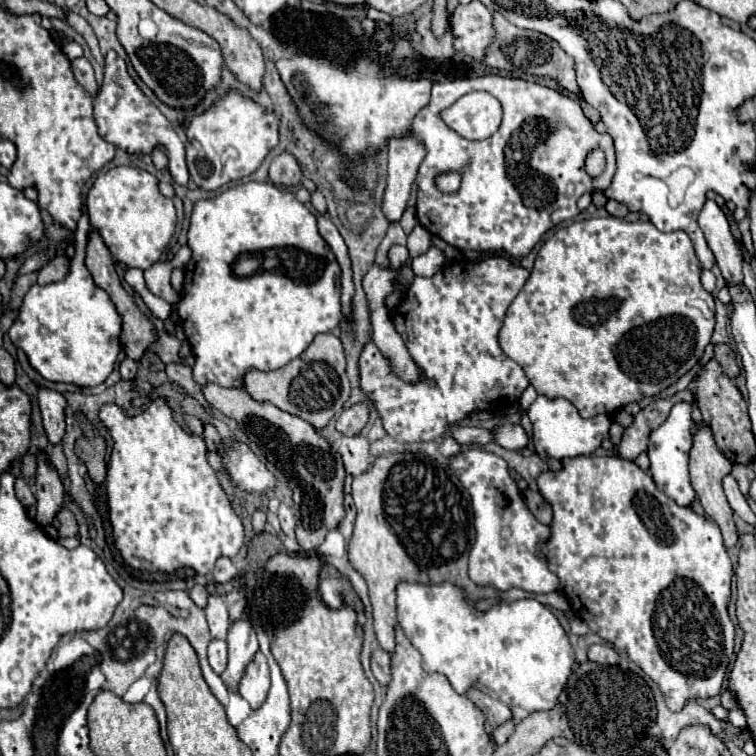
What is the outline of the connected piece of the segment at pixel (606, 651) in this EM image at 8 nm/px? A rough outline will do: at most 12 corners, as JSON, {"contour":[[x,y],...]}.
{"contour":[[591,645],[589,661],[617,665],[619,653],[609,645]]}

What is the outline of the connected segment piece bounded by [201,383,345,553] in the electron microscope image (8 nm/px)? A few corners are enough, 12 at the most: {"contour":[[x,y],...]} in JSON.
{"contour":[[205,383],[301,497],[305,553],[345,517],[345,469],[325,437],[245,389]]}

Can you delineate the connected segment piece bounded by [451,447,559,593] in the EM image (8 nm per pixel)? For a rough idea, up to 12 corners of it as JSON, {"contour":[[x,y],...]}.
{"contour":[[473,447],[451,469],[473,499],[469,577],[557,591],[537,557],[549,527],[507,463]]}

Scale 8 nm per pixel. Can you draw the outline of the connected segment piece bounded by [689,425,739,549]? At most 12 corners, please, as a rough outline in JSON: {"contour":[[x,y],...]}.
{"contour":[[707,425],[693,433],[693,485],[727,549],[739,539],[721,479],[733,465]]}

